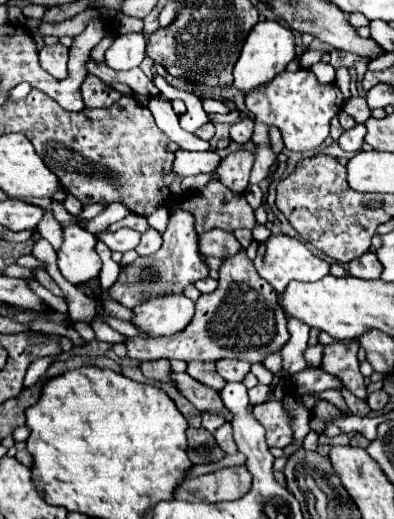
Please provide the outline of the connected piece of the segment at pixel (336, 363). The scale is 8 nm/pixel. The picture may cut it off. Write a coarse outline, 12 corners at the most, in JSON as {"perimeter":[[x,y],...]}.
{"perimeter":[[358,344],[324,346],[322,370],[356,398],[368,398]]}

